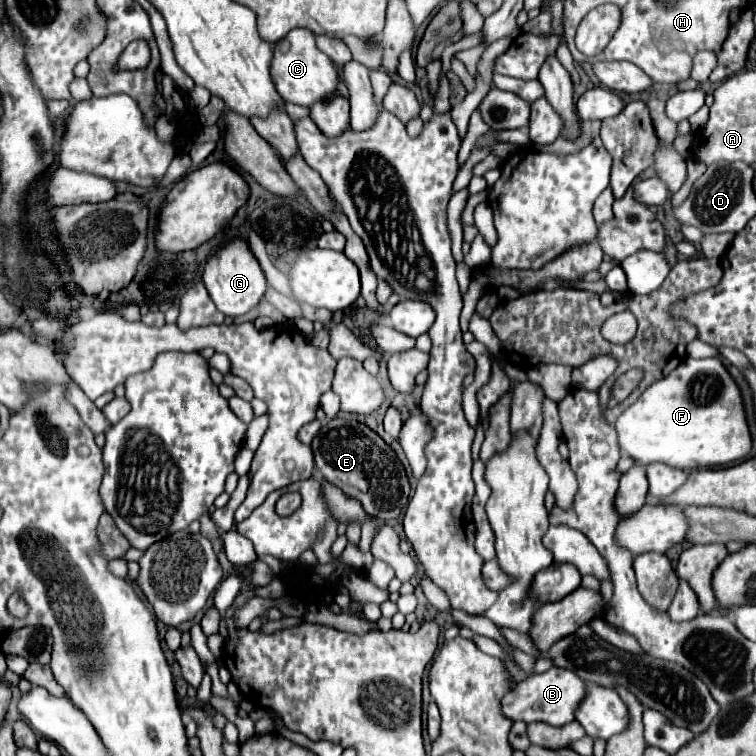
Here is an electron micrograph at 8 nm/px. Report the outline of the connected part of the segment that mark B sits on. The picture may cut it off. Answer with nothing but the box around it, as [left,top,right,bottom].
[501,668,587,726]

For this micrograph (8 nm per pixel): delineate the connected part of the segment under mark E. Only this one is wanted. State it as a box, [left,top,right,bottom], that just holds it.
[311,418,409,520]

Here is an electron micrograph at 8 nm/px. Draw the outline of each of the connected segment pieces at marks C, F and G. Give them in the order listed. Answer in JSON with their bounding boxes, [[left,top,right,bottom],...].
[[271,28,339,108],[615,358,751,470],[203,240,267,318]]

